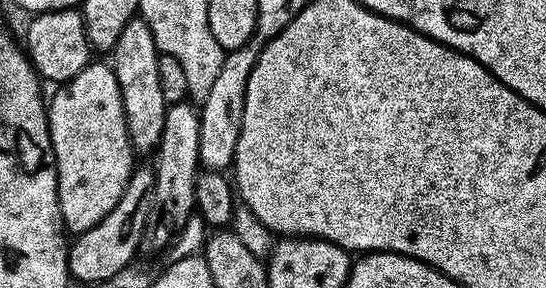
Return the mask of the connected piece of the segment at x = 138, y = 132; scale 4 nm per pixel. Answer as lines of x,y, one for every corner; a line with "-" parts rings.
141,18
130,20
128,26
120,30
120,38
116,38
112,53
112,67
116,82
120,86
120,98
124,102
128,138
138,154
153,153
160,142
160,134
164,134
164,118
168,105
164,102
164,94
160,90
159,55
156,42
152,38
152,30
148,22

